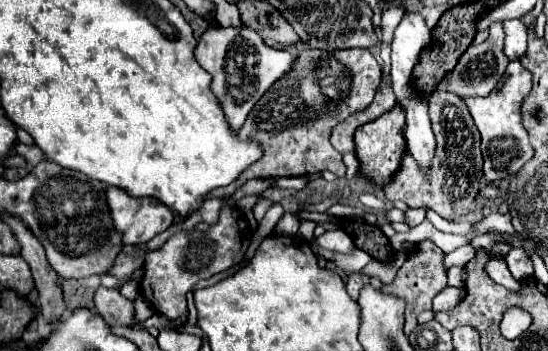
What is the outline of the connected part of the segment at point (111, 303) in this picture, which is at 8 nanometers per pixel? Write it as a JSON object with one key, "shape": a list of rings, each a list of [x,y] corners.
{"shape":[[[99,287],[95,291],[95,307],[99,311],[99,315],[103,317],[103,321],[107,325],[123,325],[123,327],[131,327],[135,323],[133,319],[133,303],[129,299],[125,299],[119,289],[107,289],[107,287]]]}

